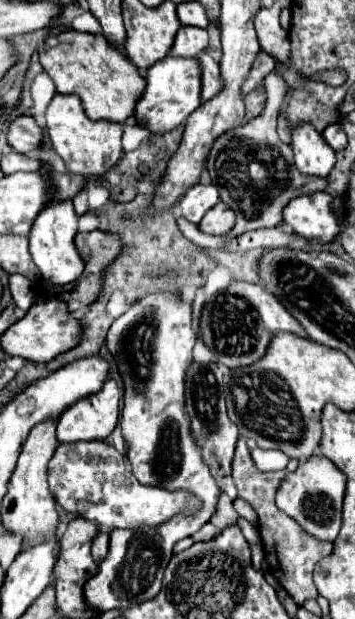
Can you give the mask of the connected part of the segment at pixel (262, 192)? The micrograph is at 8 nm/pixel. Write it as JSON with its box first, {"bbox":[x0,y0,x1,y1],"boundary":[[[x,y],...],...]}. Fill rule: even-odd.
{"bbox":[177,74,327,250],"boundary":[[[269,74],[265,78],[265,90],[267,106],[263,116],[251,120],[245,126],[221,134],[209,152],[207,166],[211,174],[211,184],[219,190],[221,200],[227,202],[229,208],[233,208],[237,214],[233,230],[227,236],[211,236],[202,233],[197,225],[187,222],[185,218],[177,220],[183,236],[201,248],[221,250],[229,238],[241,236],[249,230],[279,226],[283,222],[283,208],[293,198],[299,198],[301,194],[313,194],[317,190],[321,192],[327,186],[327,180],[317,180],[313,176],[297,172],[297,166],[293,164],[293,150],[289,148],[289,144],[283,144],[277,136],[277,114],[285,98],[285,80],[281,82],[277,74]]]}

